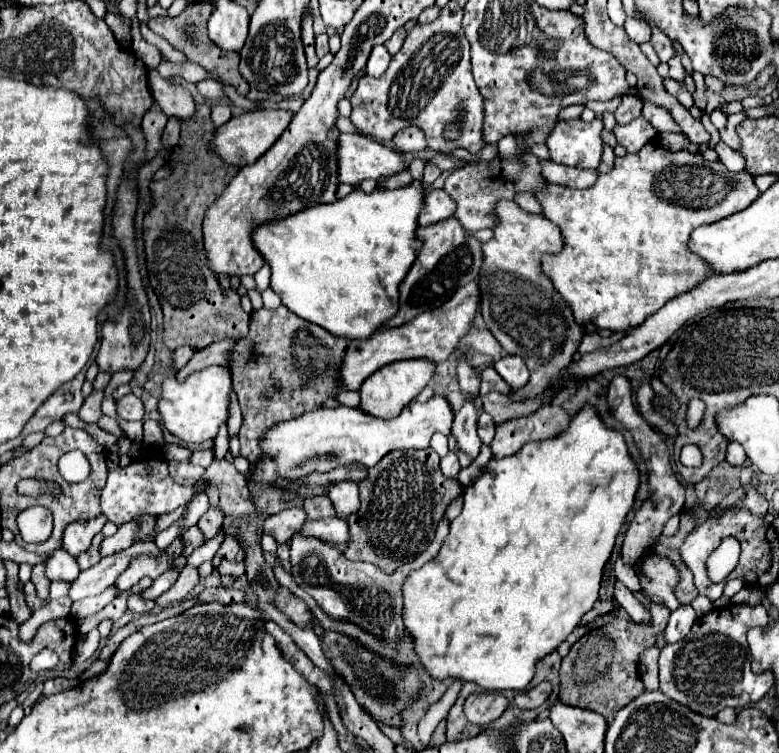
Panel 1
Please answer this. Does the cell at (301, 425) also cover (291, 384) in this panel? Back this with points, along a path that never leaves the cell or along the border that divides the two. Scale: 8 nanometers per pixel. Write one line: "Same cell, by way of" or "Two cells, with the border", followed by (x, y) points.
Two cells, with the border (252, 466), (261, 456), (259, 437), (265, 434), (266, 430), (284, 420), (296, 418), (296, 416), (300, 416), (304, 412), (311, 412), (323, 407)

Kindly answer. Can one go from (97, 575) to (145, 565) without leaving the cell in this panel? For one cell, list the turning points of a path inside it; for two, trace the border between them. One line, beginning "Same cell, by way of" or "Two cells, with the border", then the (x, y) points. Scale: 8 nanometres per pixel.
Two cells, with the border (116, 583), (117, 577), (128, 568), (133, 557), (138, 557), (142, 554), (161, 556), (163, 553)

